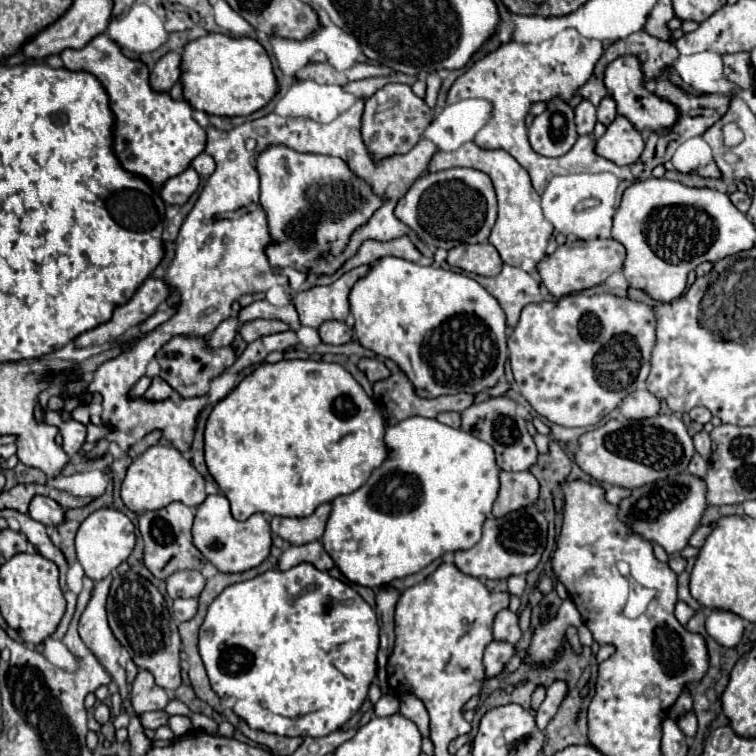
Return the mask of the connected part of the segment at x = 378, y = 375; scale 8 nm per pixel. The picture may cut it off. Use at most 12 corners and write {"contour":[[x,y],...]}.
{"contour":[[362,358],[358,368],[370,382],[390,376],[386,364],[378,358]]}

